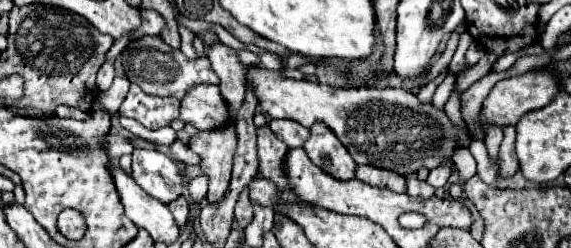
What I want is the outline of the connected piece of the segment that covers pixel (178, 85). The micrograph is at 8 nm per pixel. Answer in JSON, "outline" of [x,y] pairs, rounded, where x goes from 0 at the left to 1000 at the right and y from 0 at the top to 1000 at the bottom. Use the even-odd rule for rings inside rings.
{"outline":[[[278,141],[250,149],[247,165],[229,173],[212,214],[212,238],[215,238],[215,262],[219,262],[222,319],[229,335],[247,343],[247,359],[254,375],[261,375],[261,383],[275,383],[275,391],[303,383],[303,391],[317,399],[342,343],[384,343],[384,310],[373,294],[363,230],[356,230],[356,238],[327,238],[313,198],[296,190]],[[243,181],[254,181],[254,198],[247,198]]]}

